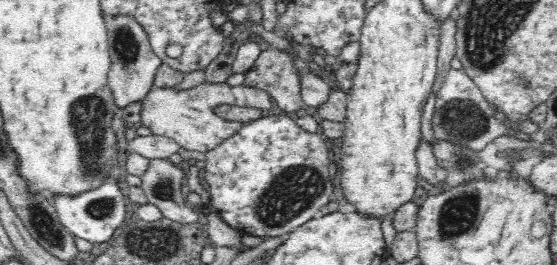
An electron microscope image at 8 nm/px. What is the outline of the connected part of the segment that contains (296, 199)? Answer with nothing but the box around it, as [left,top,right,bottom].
[202,114,334,236]

